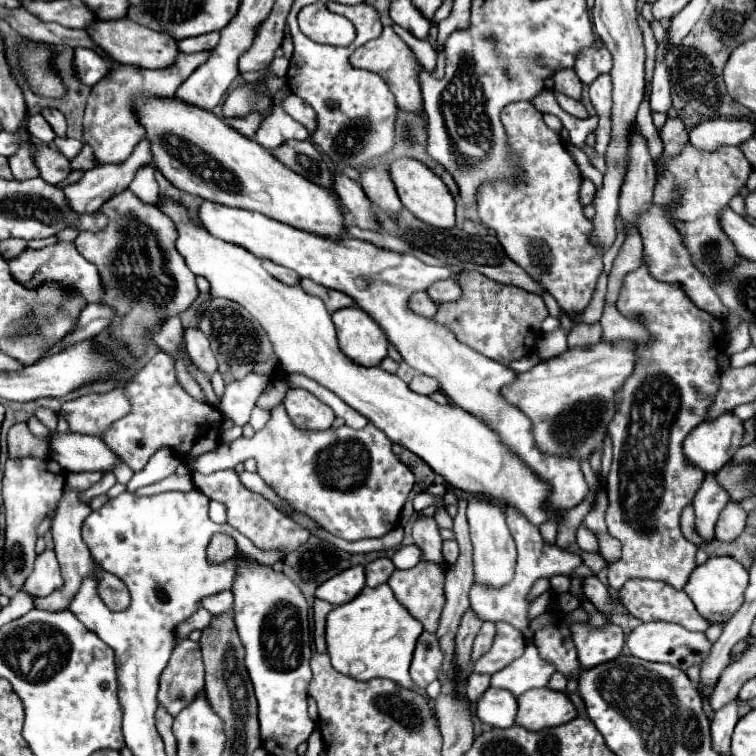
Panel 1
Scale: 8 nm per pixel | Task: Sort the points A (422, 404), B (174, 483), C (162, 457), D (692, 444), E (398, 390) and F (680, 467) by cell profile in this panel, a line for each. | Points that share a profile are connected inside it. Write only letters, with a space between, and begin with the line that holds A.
A E
B
C
D
F

